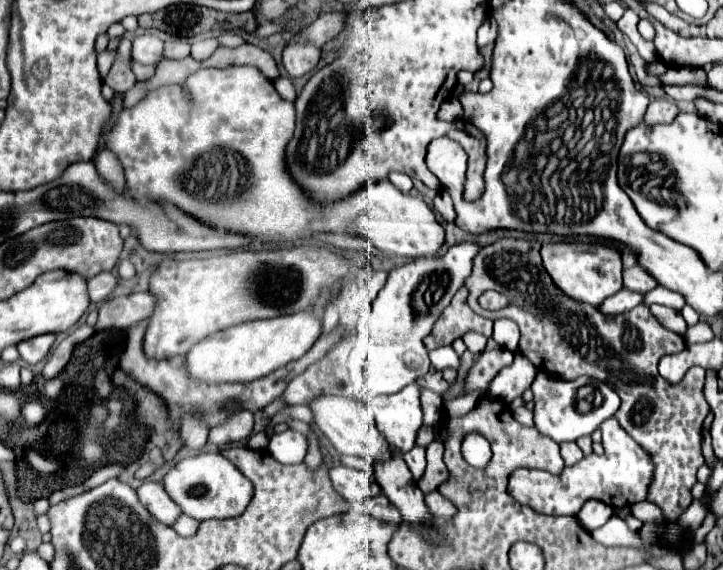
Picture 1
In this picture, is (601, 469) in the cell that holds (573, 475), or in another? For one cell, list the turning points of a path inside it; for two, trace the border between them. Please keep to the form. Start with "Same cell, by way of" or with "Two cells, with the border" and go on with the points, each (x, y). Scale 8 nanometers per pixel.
Same cell, by way of (587, 471)

